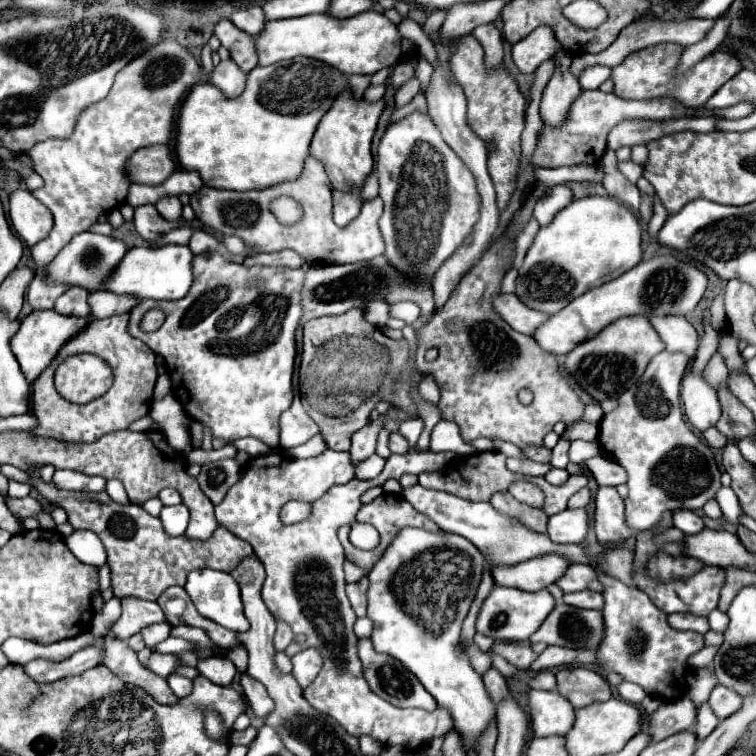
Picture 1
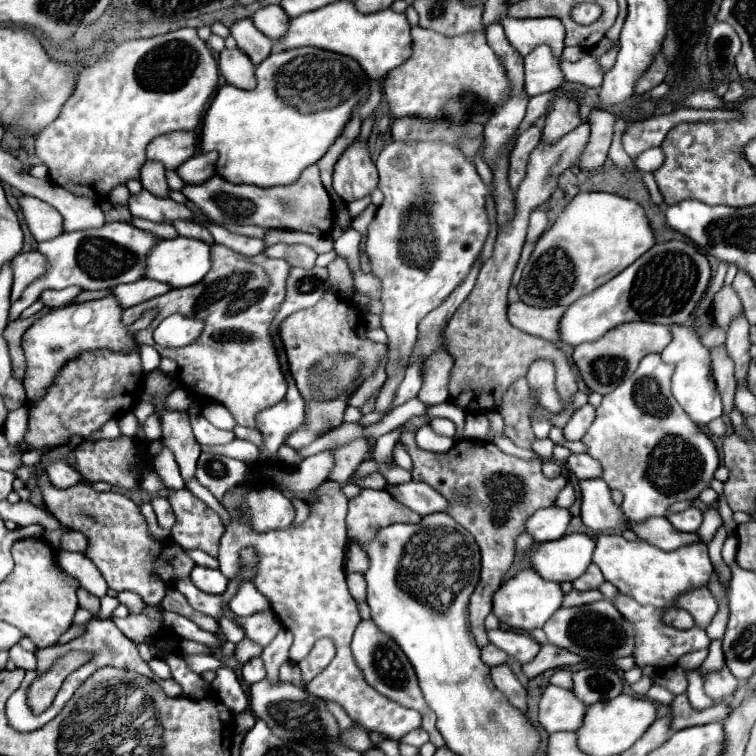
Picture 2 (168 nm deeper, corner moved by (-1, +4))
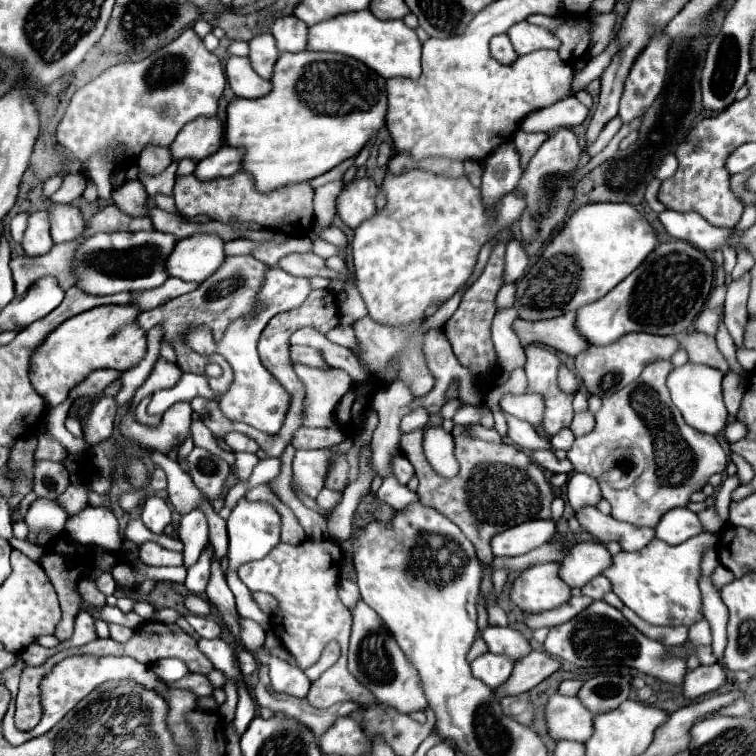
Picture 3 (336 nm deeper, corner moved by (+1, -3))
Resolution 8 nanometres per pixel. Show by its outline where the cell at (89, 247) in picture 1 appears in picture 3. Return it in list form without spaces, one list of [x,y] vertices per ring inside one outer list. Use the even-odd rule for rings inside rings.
[[[136,231],[136,233],[96,233],[86,239],[76,251],[78,287],[90,295],[112,295],[120,291],[148,291],[160,287],[166,275],[166,259],[174,249],[176,239],[162,231]]]

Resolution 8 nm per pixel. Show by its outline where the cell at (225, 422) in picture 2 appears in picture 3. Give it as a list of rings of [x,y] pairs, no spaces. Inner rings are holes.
[[[228,433],[226,435],[226,445],[236,453],[236,451],[246,451],[246,453],[256,453],[258,443],[242,433]]]

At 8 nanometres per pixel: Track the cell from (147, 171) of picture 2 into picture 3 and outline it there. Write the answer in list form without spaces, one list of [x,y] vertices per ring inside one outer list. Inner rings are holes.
[[[146,147],[146,151],[142,151],[142,155],[138,157],[140,171],[150,173],[150,175],[162,173],[170,163],[172,159],[170,159],[168,147]]]

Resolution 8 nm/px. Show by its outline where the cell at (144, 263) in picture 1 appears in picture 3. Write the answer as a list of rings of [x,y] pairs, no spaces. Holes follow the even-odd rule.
[[[202,233],[180,239],[166,261],[166,269],[172,277],[202,283],[224,263],[224,259],[224,241],[218,235]]]

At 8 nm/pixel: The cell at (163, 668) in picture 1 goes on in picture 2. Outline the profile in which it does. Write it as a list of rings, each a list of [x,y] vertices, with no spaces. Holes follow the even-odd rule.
[[[192,654],[192,656],[180,656],[186,660],[188,668],[192,668],[192,672],[204,672],[204,670],[216,670],[218,666],[222,666],[222,662],[212,656],[212,654]]]

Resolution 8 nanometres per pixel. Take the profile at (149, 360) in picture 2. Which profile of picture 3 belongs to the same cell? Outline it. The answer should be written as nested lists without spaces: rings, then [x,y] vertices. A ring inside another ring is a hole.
[[[100,369],[100,371],[94,371],[92,375],[88,375],[82,383],[78,383],[72,391],[69,393],[70,399],[78,399],[82,395],[100,395],[112,381],[116,381],[122,373],[118,371],[112,371],[112,369]]]

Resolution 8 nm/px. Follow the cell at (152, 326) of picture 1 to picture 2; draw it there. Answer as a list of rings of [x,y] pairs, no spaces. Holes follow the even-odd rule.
[[[106,296],[102,300],[92,302],[80,302],[70,304],[64,308],[50,310],[44,314],[36,324],[32,324],[24,332],[22,348],[26,354],[26,376],[24,376],[24,390],[28,396],[28,402],[38,400],[44,390],[52,384],[56,372],[72,358],[76,358],[84,350],[96,350],[96,348],[108,348],[114,352],[130,352],[136,344],[132,338],[132,332],[147,328],[156,317],[157,311],[145,312],[132,326],[124,326],[120,322],[122,308],[116,302],[116,298]]]

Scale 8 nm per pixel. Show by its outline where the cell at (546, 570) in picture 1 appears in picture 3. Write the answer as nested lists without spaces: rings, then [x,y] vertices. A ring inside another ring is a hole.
[[[584,541],[574,545],[574,549],[568,551],[568,555],[560,563],[560,577],[570,587],[584,587],[586,583],[590,583],[590,579],[612,565],[612,555],[604,543]]]

